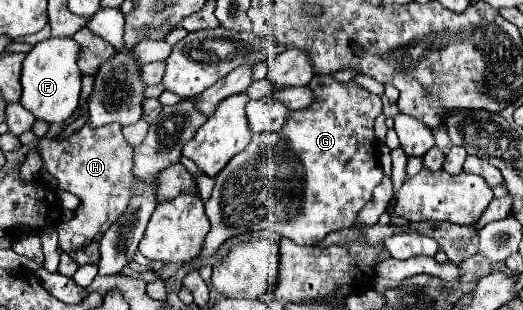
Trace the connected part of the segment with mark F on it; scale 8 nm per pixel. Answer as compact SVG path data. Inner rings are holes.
M51 37L47 41L37 43L23 61L21 71L21 105L27 107L35 115L35 119L43 119L47 123L63 123L69 119L79 105L81 91L81 71L77 67L79 45L71 37Z

